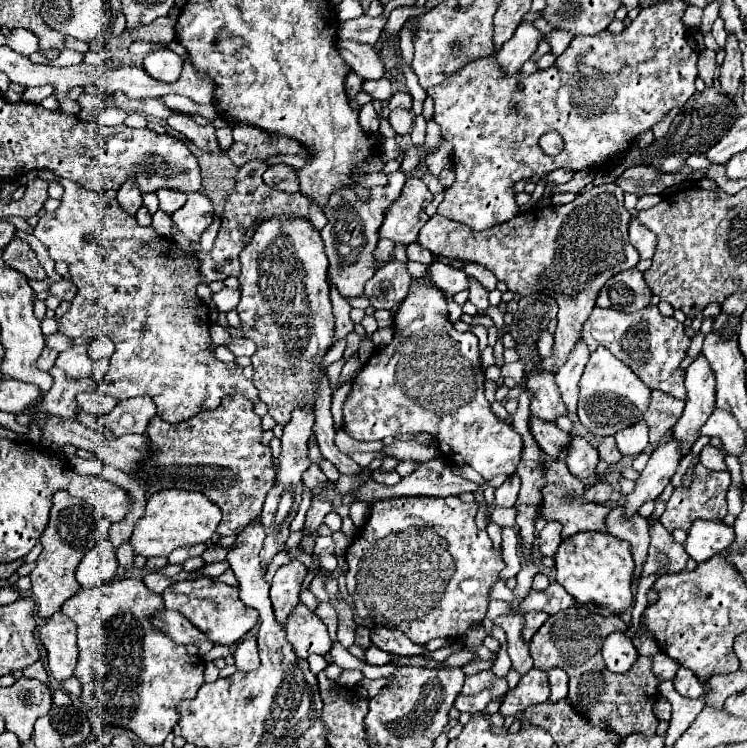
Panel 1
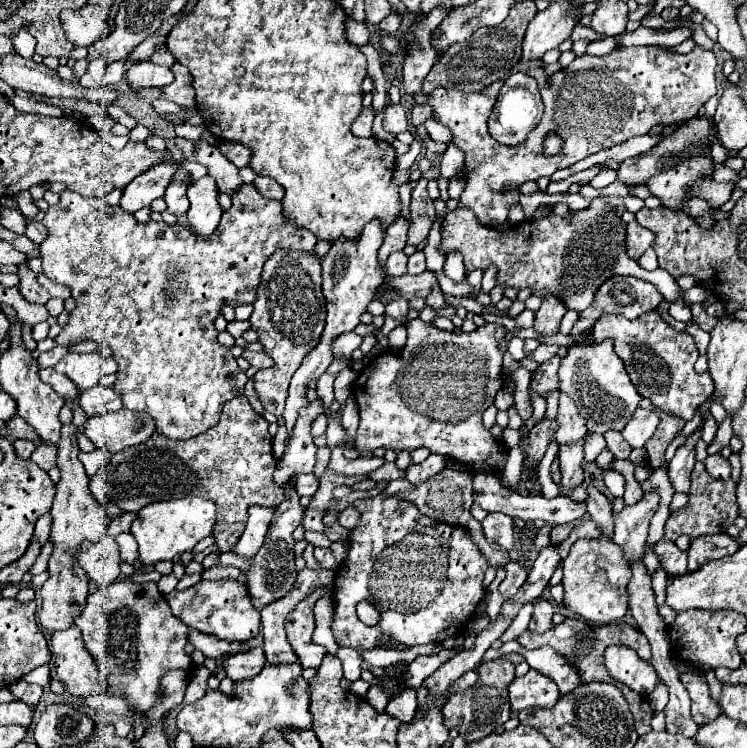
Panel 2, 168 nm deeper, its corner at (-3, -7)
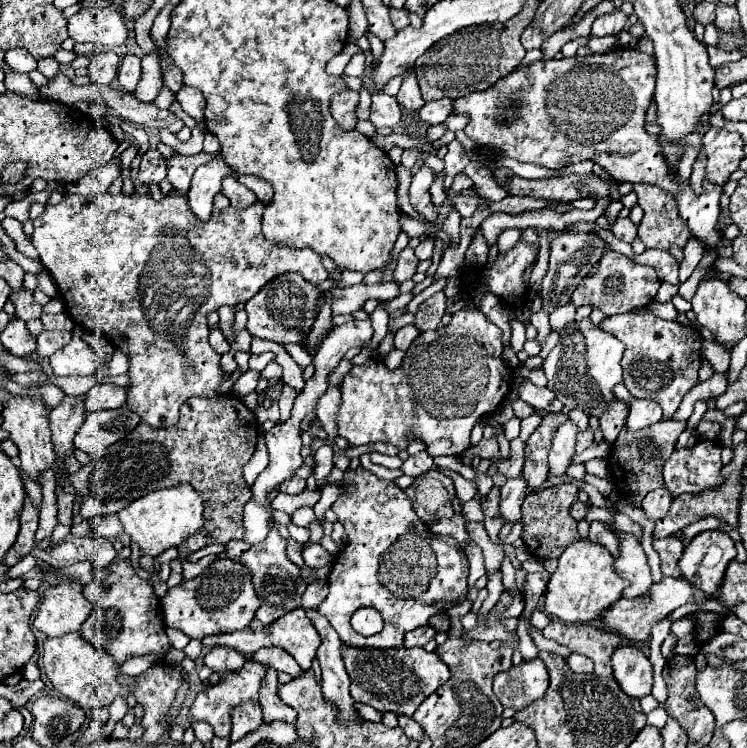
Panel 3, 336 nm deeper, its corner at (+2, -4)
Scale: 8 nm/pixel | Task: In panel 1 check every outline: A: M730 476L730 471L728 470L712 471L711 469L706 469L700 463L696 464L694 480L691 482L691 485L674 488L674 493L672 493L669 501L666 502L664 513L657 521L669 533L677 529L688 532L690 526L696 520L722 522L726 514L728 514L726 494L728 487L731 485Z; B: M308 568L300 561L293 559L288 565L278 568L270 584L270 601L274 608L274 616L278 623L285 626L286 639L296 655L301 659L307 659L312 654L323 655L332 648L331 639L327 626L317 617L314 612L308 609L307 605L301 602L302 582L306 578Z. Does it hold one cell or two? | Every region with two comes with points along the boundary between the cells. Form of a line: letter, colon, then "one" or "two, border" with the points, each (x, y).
A: one
B: two, border (300, 602), (287, 614), (286, 625)

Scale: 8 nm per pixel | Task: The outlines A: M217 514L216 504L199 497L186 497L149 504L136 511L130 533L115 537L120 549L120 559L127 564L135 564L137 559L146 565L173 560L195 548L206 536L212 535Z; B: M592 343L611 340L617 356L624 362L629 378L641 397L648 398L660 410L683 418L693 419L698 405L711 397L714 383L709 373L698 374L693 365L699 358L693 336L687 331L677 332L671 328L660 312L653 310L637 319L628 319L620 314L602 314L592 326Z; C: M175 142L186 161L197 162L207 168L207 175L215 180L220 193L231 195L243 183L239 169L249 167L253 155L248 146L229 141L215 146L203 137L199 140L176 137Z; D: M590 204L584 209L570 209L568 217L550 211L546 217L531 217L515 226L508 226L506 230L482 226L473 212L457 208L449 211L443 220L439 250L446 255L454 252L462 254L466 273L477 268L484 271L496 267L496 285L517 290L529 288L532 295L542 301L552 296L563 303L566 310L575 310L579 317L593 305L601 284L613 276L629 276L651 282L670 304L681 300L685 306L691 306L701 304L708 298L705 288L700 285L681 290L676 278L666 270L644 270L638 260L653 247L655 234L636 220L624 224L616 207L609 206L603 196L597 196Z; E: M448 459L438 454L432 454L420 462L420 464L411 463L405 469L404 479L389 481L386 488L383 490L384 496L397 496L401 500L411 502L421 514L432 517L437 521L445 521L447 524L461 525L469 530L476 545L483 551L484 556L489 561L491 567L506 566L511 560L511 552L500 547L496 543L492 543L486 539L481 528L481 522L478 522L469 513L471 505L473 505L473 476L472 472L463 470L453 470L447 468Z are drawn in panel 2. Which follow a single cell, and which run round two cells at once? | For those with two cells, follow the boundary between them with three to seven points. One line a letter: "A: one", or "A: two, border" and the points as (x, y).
A: two, border (131, 533), (137, 545), (138, 558)
B: one
C: two, border (219, 146), (220, 151), (238, 169)
D: two, border (626, 224), (626, 252), (637, 260)
E: two, border (446, 467), (420, 483), (412, 483), (406, 478), (404, 479)

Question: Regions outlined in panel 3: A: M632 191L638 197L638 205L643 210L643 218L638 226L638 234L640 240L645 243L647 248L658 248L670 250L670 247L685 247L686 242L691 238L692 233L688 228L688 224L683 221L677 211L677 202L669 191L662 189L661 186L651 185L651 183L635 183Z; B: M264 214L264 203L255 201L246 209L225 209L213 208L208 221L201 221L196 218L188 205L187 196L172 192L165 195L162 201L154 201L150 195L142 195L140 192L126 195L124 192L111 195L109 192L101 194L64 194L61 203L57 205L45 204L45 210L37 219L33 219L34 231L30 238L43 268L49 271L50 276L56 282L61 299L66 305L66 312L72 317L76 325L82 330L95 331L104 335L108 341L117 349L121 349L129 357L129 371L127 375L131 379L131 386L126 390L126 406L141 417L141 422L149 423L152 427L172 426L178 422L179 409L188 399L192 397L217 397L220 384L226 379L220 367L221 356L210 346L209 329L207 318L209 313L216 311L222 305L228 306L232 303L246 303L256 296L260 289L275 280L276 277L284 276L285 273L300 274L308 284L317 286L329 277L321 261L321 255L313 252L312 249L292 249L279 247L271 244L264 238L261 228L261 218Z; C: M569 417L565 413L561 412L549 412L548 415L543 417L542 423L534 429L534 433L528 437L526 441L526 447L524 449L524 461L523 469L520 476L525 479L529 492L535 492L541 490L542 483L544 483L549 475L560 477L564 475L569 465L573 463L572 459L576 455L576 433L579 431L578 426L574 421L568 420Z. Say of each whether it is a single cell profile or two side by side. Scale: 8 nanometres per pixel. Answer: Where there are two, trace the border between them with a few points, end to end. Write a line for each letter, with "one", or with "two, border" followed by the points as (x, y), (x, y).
A: one
B: one
C: two, border (567, 420), (555, 431), (551, 438), (547, 454), (549, 474)

